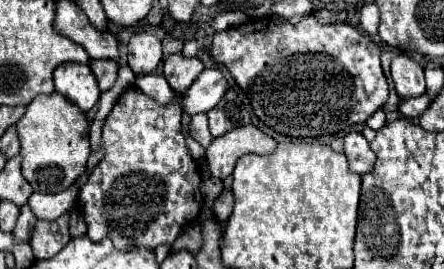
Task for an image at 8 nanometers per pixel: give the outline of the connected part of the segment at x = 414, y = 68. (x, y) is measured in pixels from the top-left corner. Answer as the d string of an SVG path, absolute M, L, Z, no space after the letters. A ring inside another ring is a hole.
M397 55L391 61L391 77L399 97L417 97L425 93L423 67L409 55Z

